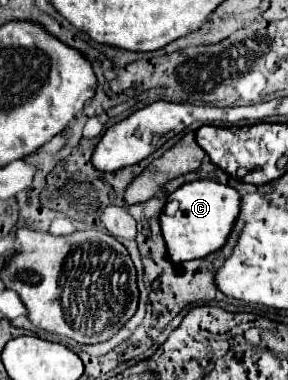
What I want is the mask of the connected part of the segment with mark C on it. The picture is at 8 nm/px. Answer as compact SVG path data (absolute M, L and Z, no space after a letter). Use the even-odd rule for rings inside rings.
M192 181L176 189L170 197L180 203L180 211L172 217L160 217L162 235L168 247L168 255L174 263L184 263L192 259L202 259L218 249L222 249L234 229L234 223L242 209L242 197L236 189L216 183L216 181Z

